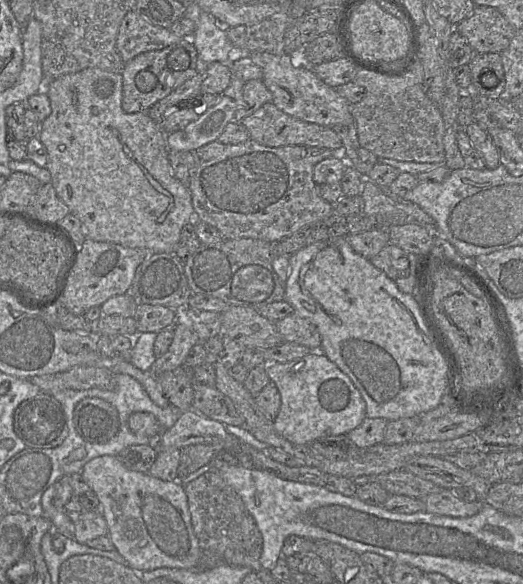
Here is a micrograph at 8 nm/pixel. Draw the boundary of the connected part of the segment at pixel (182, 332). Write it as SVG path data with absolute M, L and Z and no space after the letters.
M187 307L177 311L174 327L174 338L166 353L157 357L150 372L158 377L160 374L172 371L184 365L185 359L197 343L199 337L192 326L192 320L187 315Z

